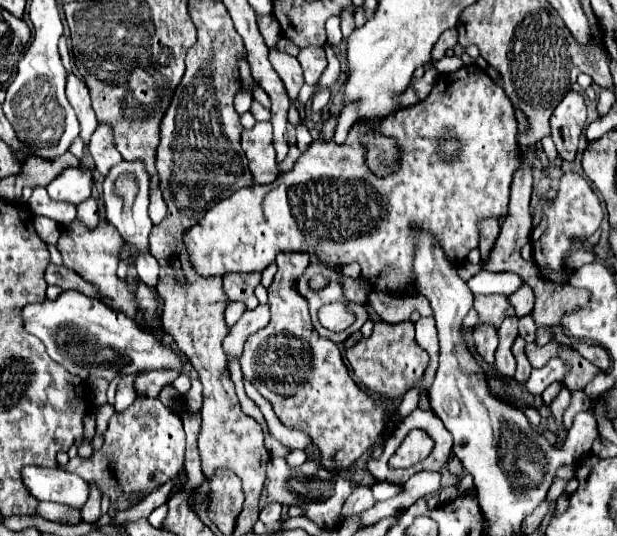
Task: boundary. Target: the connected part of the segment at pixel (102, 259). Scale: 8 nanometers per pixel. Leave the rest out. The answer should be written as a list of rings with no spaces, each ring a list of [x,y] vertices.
[[[71,221],[69,225],[63,225],[63,227],[61,227],[61,237],[59,237],[57,249],[61,251],[63,265],[69,267],[71,271],[75,271],[77,275],[81,275],[85,281],[93,283],[93,285],[101,291],[103,299],[109,301],[109,305],[113,305],[113,307],[119,309],[121,313],[129,315],[131,319],[135,317],[137,307],[141,307],[143,313],[145,313],[145,319],[147,319],[149,329],[153,329],[153,327],[159,323],[159,319],[155,317],[157,295],[151,291],[151,287],[143,285],[141,281],[139,281],[137,291],[135,291],[135,295],[133,295],[133,293],[129,293],[129,289],[125,287],[125,281],[117,279],[117,275],[115,275],[117,265],[119,265],[117,251],[121,249],[121,243],[123,243],[123,239],[117,235],[117,229],[115,229],[111,223],[107,223],[107,221],[101,221],[101,223],[97,225],[97,229],[93,229],[93,231],[85,229],[79,221]]]

